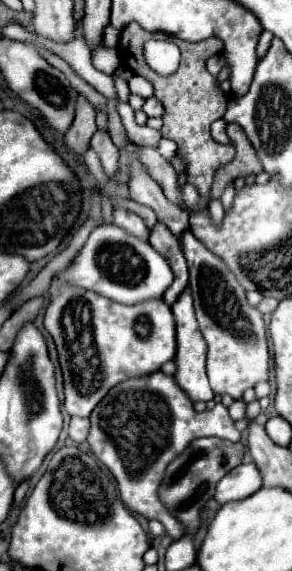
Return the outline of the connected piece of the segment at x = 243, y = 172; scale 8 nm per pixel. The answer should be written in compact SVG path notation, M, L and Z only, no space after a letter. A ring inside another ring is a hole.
M131 22L129 26L125 26L123 36L119 38L117 52L123 58L125 66L129 66L135 74L147 78L153 84L155 96L161 100L161 104L165 108L161 134L163 134L163 138L175 140L178 150L185 154L189 182L199 188L201 198L205 202L209 202L209 188L211 188L213 176L215 176L215 184L213 184L213 190L211 190L211 200L221 198L221 194L227 188L227 184L231 184L235 178L241 178L241 176L245 178L245 176L251 176L251 174L257 176L263 168L261 168L261 164L259 164L259 160L255 156L255 150L253 150L251 142L247 140L247 136L245 136L245 132L243 132L243 128L239 124L227 124L227 136L233 140L235 148L217 144L211 137L211 132L209 132L211 122L215 122L215 120L220 119L225 114L225 108L227 108L227 104L231 100L231 96L225 94L221 90L221 86L217 86L215 76L211 76L206 68L206 60L223 51L223 42L217 40L216 37L207 38L203 42L185 42L185 40L175 38L175 36L163 34L161 40L167 40L167 42L173 42L173 44L179 46L183 62L179 64L175 74L161 76L161 74L153 72L147 66L145 56L143 56L143 44L147 42L149 32L145 32L137 22ZM123 36L125 36L125 42L123 42ZM235 150L237 150L237 154L235 154ZM217 168L219 168L219 172L217 172Z

